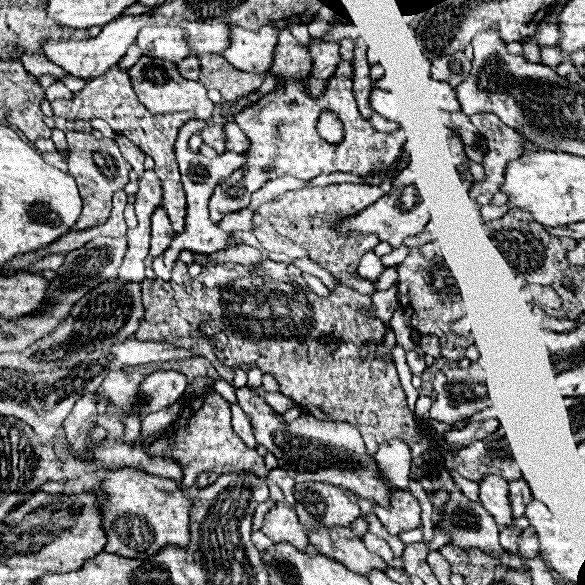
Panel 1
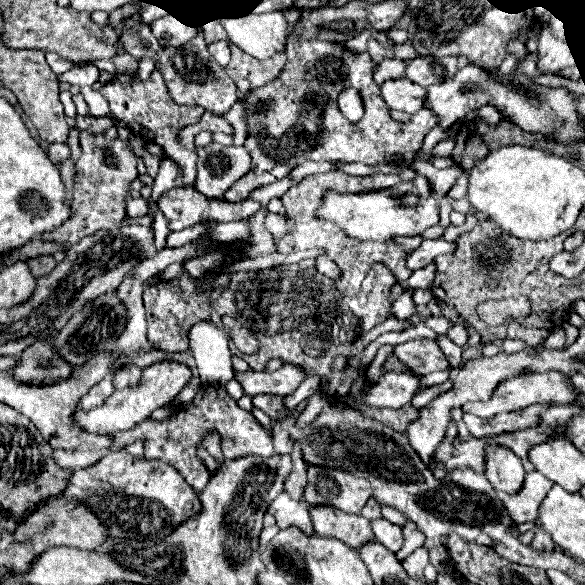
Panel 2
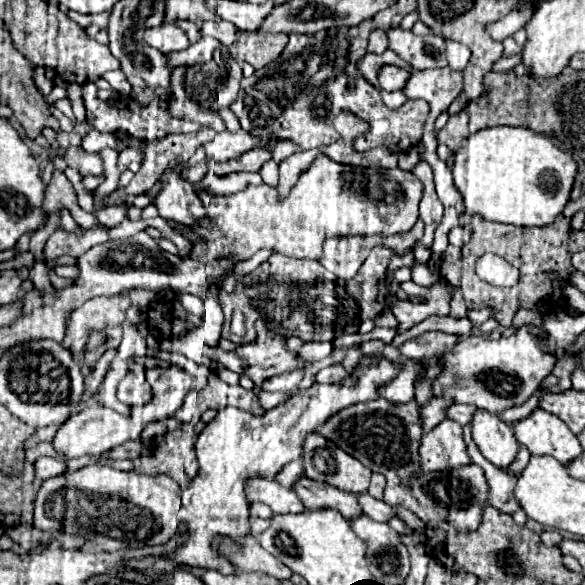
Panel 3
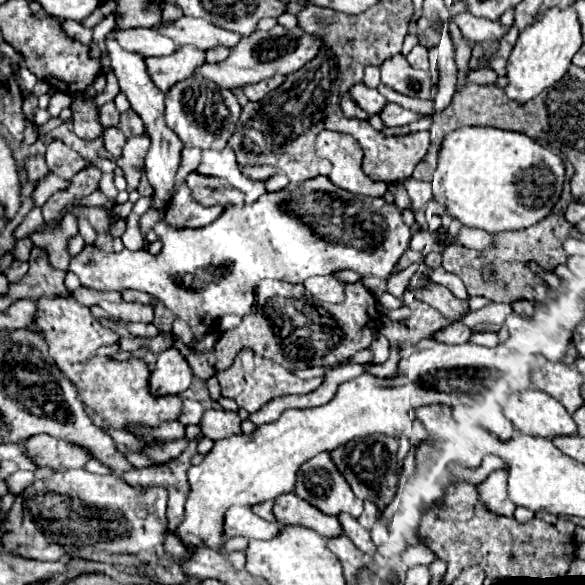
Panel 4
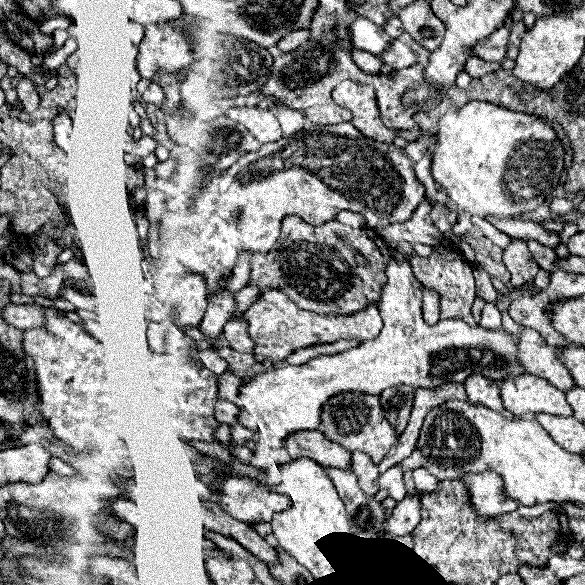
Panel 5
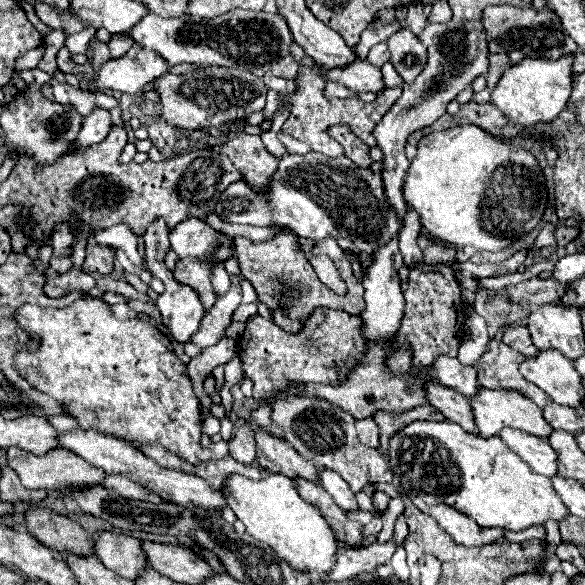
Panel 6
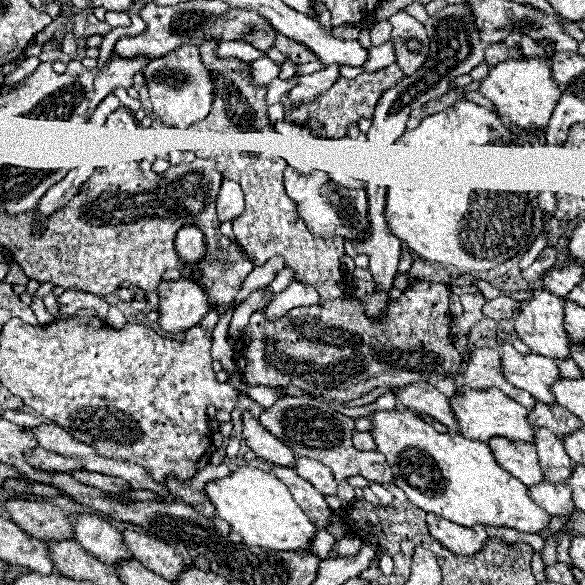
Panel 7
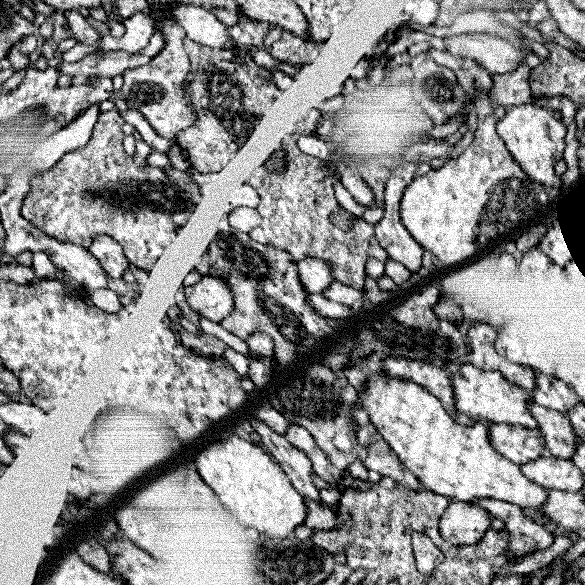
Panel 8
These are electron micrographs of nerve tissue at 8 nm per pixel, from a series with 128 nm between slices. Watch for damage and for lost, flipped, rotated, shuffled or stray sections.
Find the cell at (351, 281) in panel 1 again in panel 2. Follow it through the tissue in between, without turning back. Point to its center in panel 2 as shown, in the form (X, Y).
(356, 258)

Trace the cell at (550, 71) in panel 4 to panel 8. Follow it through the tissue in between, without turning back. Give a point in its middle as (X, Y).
(536, 136)

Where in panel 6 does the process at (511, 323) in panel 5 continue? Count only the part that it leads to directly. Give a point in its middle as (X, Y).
(499, 369)

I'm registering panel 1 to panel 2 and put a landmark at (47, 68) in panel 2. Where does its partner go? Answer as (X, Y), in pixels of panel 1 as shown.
(24, 78)

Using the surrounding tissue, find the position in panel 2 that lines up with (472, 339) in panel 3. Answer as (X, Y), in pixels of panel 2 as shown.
(471, 351)

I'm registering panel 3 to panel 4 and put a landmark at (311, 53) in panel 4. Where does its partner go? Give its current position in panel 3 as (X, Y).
(319, 20)

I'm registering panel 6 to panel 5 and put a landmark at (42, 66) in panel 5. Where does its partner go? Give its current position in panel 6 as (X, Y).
(78, 69)

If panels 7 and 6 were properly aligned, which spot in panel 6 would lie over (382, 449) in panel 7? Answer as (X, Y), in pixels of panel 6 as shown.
(383, 442)

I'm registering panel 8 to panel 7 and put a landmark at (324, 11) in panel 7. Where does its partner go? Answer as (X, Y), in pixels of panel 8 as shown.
(316, 30)

